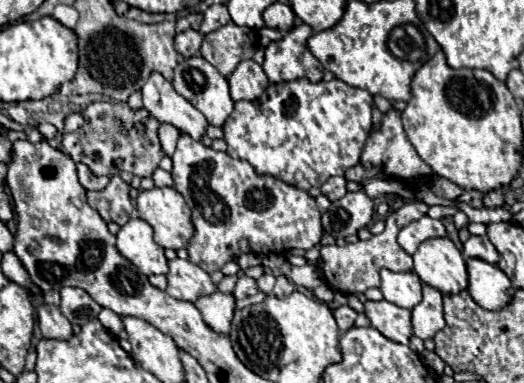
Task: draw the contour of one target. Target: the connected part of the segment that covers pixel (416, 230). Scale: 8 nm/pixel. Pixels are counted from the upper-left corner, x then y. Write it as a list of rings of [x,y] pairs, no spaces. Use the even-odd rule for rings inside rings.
[[[422,216],[420,220],[410,222],[408,226],[404,226],[398,234],[398,244],[408,252],[414,254],[416,248],[430,238],[444,238],[446,236],[446,228],[440,220],[434,220],[430,216]]]

